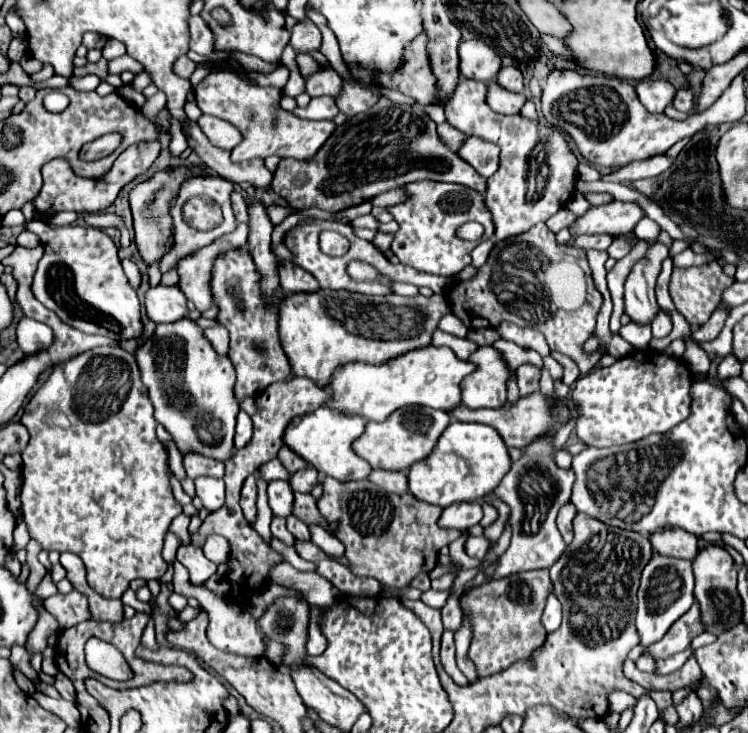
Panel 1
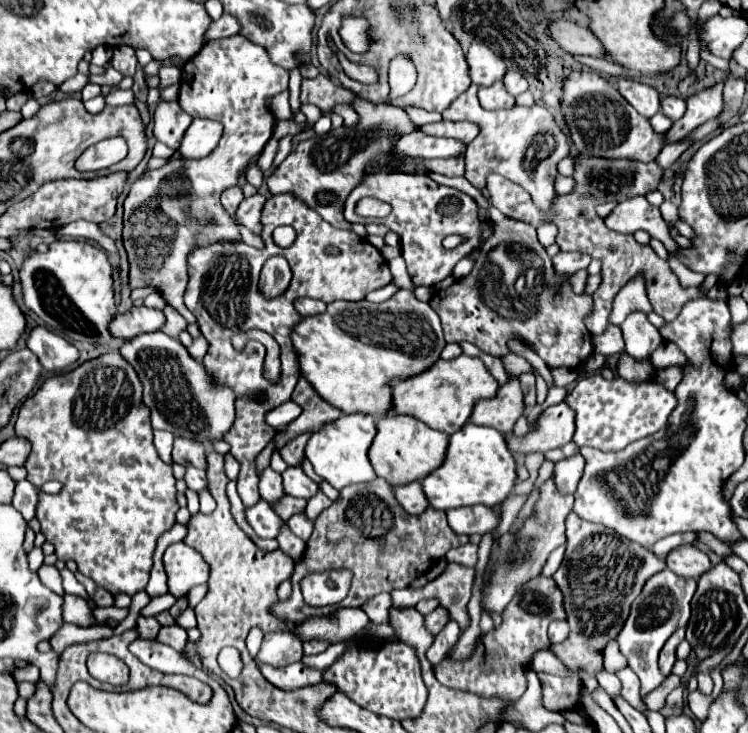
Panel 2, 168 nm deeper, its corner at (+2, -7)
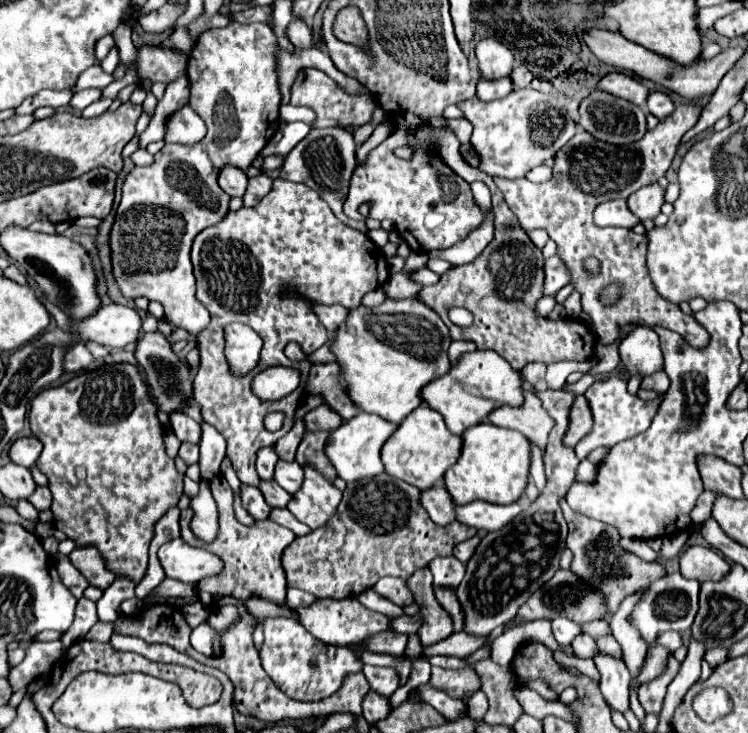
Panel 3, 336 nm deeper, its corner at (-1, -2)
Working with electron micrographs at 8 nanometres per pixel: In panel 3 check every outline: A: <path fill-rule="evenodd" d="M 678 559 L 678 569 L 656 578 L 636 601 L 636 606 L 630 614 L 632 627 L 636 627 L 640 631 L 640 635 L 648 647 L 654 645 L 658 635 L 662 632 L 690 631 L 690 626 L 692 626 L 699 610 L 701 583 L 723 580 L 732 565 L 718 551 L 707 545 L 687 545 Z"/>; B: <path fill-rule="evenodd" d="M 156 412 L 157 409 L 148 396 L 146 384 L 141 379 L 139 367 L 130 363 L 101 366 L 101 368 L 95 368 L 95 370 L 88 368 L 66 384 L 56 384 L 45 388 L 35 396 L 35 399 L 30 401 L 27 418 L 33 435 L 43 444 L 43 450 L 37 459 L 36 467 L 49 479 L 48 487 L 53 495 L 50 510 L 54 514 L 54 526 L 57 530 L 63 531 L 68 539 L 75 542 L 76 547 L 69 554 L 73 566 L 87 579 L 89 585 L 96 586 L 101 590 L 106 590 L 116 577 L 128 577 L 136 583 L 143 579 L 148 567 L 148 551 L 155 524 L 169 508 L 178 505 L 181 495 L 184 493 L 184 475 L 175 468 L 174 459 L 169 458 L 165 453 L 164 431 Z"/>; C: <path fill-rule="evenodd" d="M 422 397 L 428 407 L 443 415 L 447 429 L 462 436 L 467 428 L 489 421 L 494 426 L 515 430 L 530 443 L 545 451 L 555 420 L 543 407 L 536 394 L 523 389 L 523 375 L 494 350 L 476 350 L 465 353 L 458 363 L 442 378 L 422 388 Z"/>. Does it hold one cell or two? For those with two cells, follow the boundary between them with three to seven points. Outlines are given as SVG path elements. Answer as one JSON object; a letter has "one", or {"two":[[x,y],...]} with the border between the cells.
{"A":{"two":[[678,569],[685,577],[696,579],[700,583]]},"B":{"two":[[76,547],[95,546],[99,550],[105,564],[116,576]]},"C":{"two":[[524,391],[522,404],[497,407],[488,414],[488,420]]}}

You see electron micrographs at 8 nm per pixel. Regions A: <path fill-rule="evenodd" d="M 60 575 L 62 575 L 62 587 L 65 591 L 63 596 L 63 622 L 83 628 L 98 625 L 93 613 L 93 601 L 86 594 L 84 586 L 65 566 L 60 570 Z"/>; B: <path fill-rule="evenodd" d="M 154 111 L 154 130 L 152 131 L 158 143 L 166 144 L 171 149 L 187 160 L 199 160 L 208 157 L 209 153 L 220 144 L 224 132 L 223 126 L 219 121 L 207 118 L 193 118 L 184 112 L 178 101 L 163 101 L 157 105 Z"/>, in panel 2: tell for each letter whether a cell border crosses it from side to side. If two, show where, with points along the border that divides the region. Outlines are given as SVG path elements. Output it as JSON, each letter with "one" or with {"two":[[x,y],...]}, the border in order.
{"A":{"two":[[65,594],[73,593],[83,596],[93,607]]},"B":{"two":[[193,118],[183,134],[178,153]]}}

